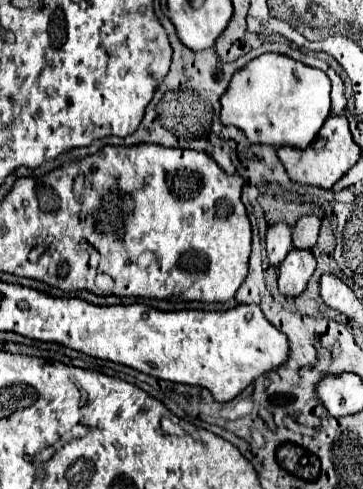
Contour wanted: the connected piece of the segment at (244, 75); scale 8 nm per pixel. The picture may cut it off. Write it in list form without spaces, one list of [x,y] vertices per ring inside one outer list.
[[[263,53],[233,75],[227,91],[221,97],[221,123],[239,127],[251,143],[265,143],[273,147],[289,145],[289,147],[305,149],[315,139],[321,125],[329,117],[331,111],[329,91],[331,91],[331,81],[321,69],[307,67],[279,53]]]

